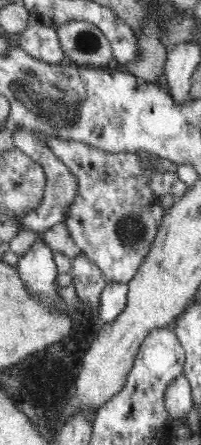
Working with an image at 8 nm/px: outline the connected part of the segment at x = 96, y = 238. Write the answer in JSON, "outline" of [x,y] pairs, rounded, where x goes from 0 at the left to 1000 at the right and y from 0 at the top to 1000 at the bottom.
{"outline":[[[224,301],[204,310],[323,366],[363,398],[383,398],[383,429],[328,465],[328,490],[313,494],[348,535],[403,569],[502,604],[527,636],[642,640],[736,575],[771,521],[801,510],[826,481],[791,456],[791,440],[741,416],[751,396],[771,382],[871,389],[881,371],[776,346],[751,346],[756,357],[721,366],[721,357],[682,344],[562,344],[264,301]]]}

